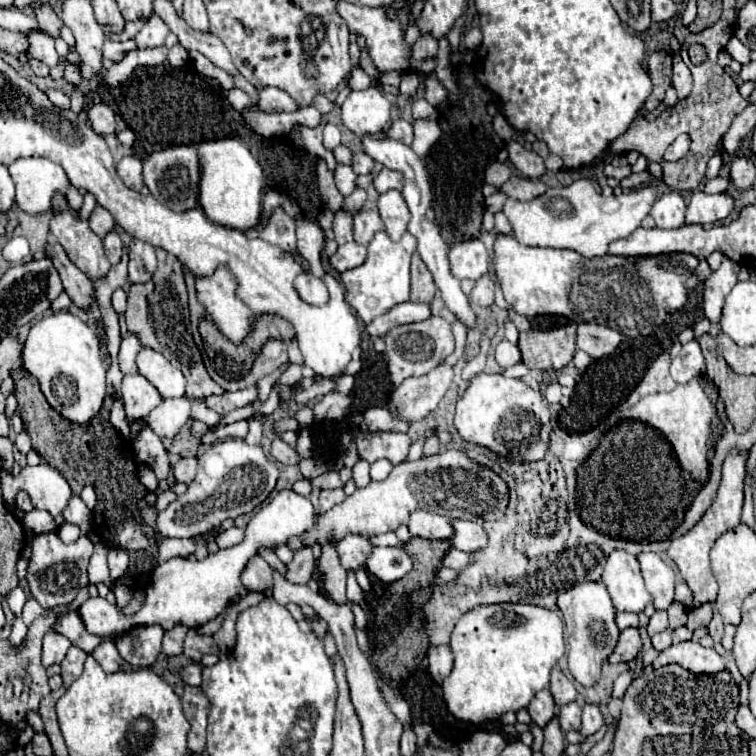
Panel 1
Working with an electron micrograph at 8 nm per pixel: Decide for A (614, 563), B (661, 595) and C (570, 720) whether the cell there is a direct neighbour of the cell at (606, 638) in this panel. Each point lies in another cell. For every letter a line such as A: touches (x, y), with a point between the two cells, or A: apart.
A: touches (609, 594)
B: apart
C: apart

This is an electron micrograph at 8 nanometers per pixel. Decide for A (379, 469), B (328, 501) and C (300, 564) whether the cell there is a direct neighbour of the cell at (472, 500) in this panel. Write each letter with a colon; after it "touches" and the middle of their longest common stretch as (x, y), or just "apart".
A: touches (385, 478)
B: touches (332, 507)
C: touches (303, 546)

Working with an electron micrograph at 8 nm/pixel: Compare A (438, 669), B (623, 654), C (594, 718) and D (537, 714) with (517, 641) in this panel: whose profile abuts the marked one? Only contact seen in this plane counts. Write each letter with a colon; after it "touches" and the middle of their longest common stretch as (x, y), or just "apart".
A: touches (452, 665)
B: apart
C: apart
D: touches (534, 695)

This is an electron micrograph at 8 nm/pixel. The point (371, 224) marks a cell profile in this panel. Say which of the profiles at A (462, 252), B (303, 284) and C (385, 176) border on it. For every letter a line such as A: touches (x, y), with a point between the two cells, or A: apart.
A: apart
B: apart
C: apart

